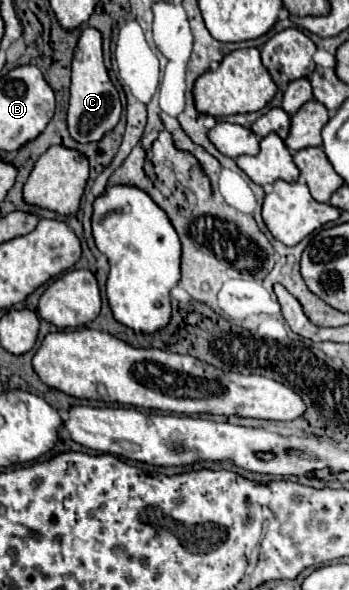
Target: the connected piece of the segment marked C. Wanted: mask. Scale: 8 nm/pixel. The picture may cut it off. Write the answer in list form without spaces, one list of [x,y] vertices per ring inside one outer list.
[[[86,26],[78,38],[74,60],[72,60],[72,86],[70,86],[70,108],[68,108],[68,130],[76,142],[96,142],[104,132],[112,130],[120,120],[120,98],[116,86],[110,82],[108,70],[102,56],[102,34],[100,30]]]

